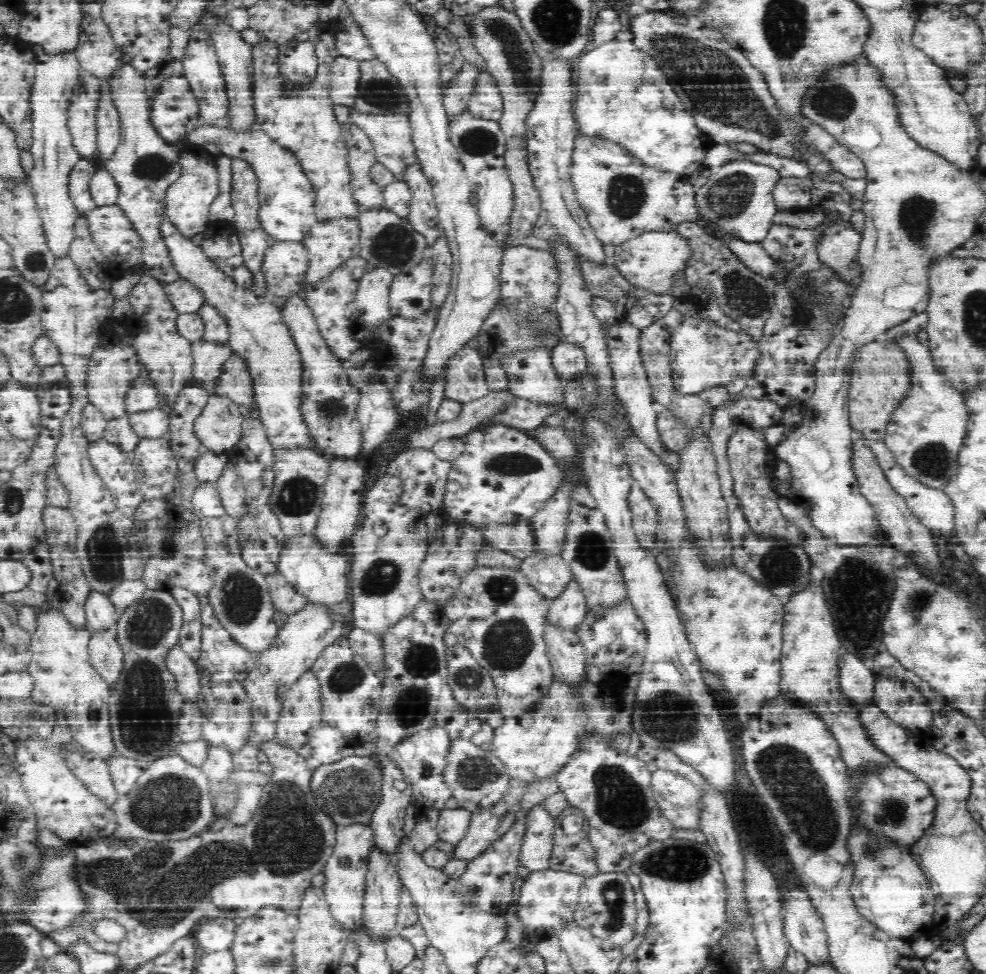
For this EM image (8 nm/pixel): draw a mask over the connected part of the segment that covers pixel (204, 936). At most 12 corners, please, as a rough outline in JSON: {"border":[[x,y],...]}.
{"border":[[220,916],[193,933],[208,953],[230,949],[239,921]]}

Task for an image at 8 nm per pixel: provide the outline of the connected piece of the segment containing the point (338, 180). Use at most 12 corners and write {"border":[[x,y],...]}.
{"border":[[311,27],[315,78],[279,66],[279,45],[253,46],[256,128],[296,157],[318,221],[360,214],[347,146],[329,96],[335,44]]}

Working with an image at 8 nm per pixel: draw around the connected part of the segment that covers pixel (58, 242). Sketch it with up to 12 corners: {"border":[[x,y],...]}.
{"border":[[76,51],[40,52],[29,99],[28,184],[49,249],[69,254],[70,172],[68,128]]}

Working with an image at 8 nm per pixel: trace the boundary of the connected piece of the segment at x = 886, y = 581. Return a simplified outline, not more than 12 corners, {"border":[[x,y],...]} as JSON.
{"border":[[796,497],[779,508],[804,530],[843,650],[870,663],[883,642],[895,571],[890,544],[824,537]]}

